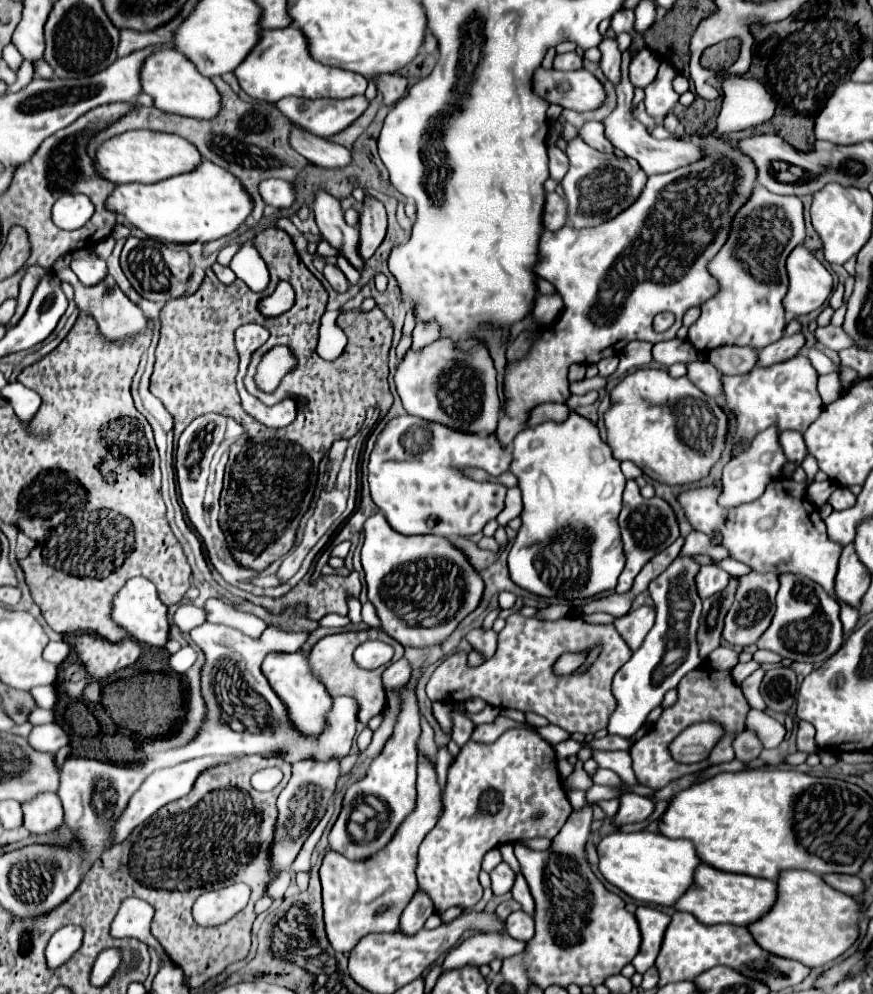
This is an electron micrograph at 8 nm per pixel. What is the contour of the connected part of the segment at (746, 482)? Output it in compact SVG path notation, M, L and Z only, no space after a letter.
M770 426L764 432L756 434L754 440L750 442L750 448L738 456L734 456L722 472L722 492L718 498L718 504L722 508L736 508L740 504L752 502L756 498L760 498L766 490L766 486L770 482L774 482L774 478L780 476L782 466L786 464L786 456L782 452L782 446L778 442L778 428Z

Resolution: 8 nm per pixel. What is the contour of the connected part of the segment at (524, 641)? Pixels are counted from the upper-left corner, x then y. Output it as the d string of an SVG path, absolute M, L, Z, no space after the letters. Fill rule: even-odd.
M510 614L504 630L498 634L498 648L490 660L478 668L470 668L466 664L464 652L454 652L430 676L426 694L432 702L444 704L460 704L468 698L482 698L486 704L496 708L536 712L570 734L596 734L598 728L606 728L606 722L610 720L610 714L616 706L610 686L620 664L612 662L612 656L616 658L620 654L630 658L632 650L612 624L594 626L572 616L560 618L556 622L542 622L536 618ZM596 644L602 644L602 652L598 662L594 662L588 672L570 674L566 678L552 674L552 664L560 654L592 650Z

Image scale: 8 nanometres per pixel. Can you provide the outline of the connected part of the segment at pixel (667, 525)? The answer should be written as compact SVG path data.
M628 480L626 490L624 490L624 506L620 512L620 530L622 530L626 566L618 578L616 592L624 594L632 588L632 582L634 582L636 574L644 568L644 564L648 560L652 560L656 554L660 554L662 550L666 550L680 536L680 528L678 528L676 514L666 500L662 500L658 496L654 496L650 500L642 498L638 492L638 484L634 480Z

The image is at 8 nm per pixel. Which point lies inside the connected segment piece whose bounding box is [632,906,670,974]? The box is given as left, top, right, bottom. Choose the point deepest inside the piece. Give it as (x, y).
(653, 924)

